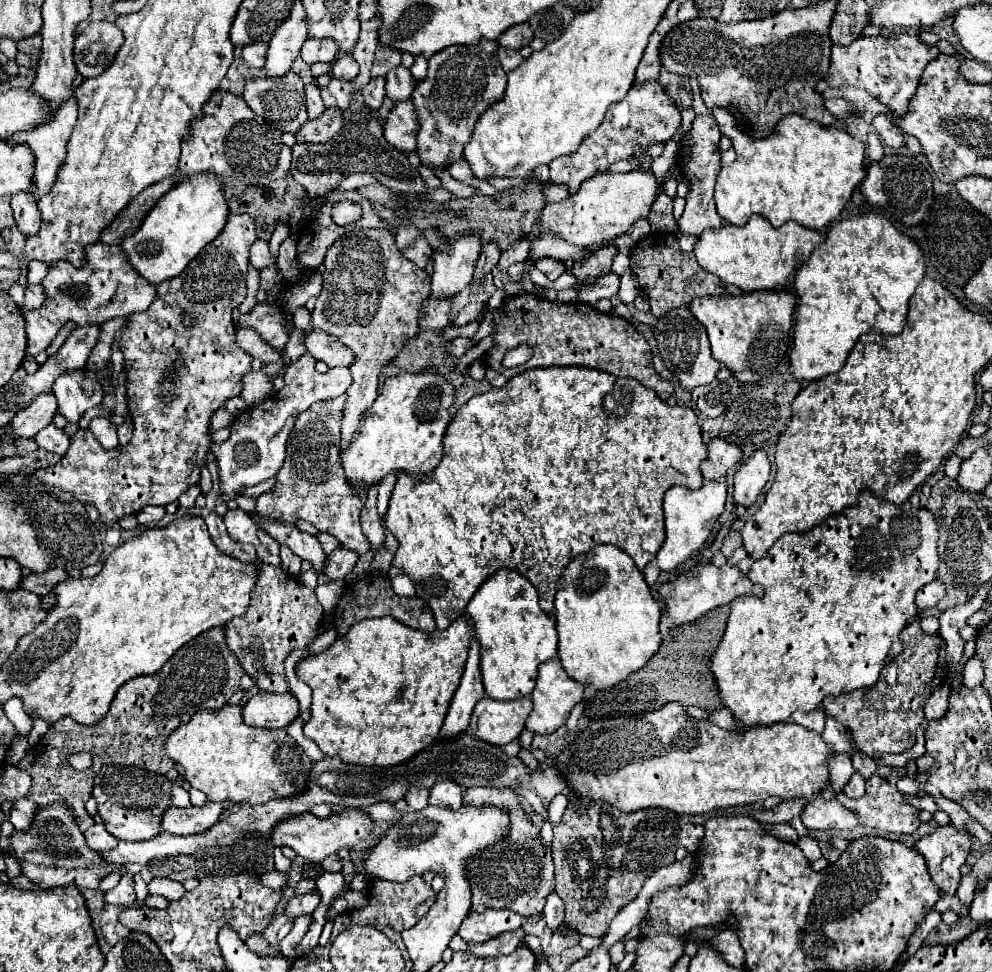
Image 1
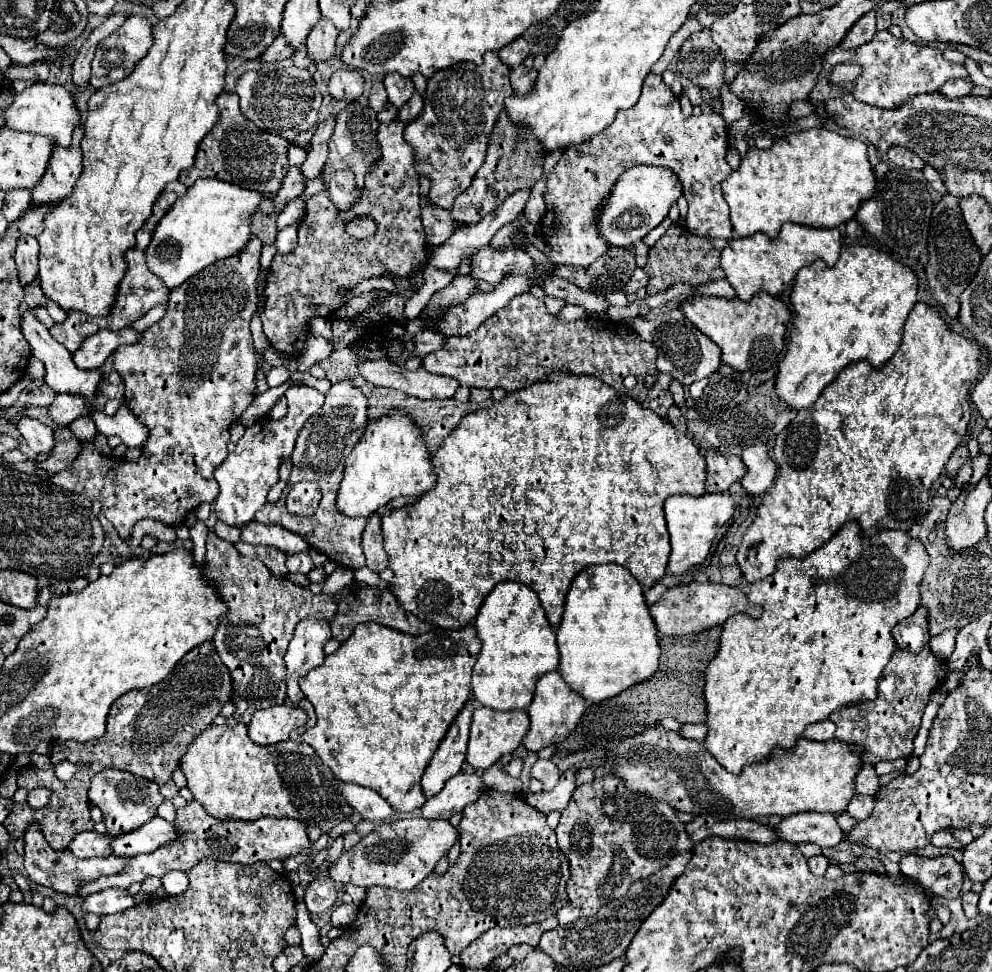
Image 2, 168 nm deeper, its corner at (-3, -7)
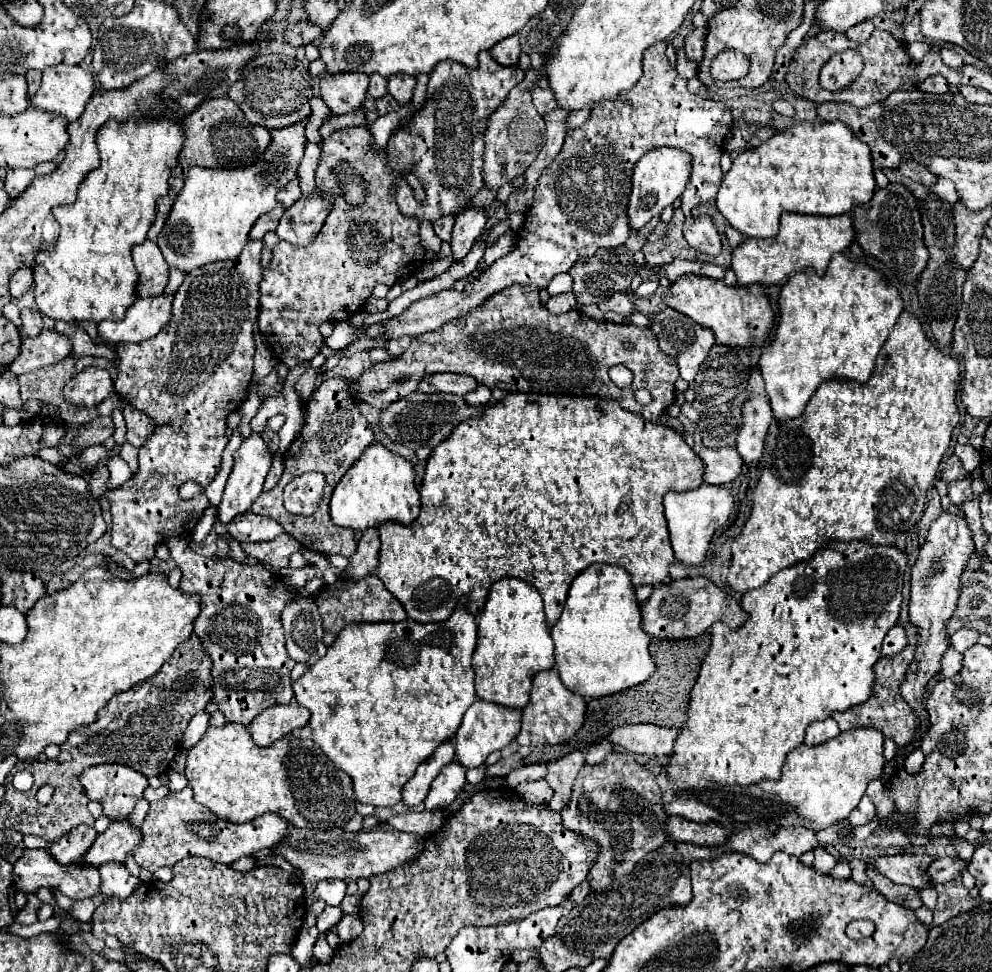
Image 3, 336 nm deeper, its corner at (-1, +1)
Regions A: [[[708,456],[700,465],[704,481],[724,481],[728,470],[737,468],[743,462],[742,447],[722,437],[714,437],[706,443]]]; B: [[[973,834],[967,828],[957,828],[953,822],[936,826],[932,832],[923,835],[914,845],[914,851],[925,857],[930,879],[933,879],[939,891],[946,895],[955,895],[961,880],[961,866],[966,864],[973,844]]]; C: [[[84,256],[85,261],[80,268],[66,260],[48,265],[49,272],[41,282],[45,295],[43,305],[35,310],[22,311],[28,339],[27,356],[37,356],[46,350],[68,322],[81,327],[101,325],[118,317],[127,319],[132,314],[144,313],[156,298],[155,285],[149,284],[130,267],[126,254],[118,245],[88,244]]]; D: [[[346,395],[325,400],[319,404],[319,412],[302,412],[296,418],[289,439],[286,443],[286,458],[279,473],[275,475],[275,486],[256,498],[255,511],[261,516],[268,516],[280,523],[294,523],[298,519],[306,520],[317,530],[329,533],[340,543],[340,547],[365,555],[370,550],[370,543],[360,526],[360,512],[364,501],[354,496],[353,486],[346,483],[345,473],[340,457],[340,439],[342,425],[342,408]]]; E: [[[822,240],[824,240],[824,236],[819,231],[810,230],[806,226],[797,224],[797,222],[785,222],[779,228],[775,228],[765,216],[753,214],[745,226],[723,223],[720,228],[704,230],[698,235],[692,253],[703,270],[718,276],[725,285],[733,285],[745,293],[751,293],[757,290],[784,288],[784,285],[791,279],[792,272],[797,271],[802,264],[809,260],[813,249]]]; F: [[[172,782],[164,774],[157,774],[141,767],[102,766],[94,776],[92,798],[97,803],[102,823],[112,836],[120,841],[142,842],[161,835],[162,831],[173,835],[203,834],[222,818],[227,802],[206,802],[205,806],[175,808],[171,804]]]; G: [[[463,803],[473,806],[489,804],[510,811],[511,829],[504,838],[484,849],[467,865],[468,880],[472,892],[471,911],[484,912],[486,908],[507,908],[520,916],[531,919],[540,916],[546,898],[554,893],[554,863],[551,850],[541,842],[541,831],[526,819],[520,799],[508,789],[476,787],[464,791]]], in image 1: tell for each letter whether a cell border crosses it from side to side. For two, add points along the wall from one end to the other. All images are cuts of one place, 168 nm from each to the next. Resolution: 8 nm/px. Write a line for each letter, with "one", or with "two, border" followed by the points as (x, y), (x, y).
A: one
B: one
C: one
D: one
E: one
F: two, border (171, 807), (161, 815), (162, 830)
G: one

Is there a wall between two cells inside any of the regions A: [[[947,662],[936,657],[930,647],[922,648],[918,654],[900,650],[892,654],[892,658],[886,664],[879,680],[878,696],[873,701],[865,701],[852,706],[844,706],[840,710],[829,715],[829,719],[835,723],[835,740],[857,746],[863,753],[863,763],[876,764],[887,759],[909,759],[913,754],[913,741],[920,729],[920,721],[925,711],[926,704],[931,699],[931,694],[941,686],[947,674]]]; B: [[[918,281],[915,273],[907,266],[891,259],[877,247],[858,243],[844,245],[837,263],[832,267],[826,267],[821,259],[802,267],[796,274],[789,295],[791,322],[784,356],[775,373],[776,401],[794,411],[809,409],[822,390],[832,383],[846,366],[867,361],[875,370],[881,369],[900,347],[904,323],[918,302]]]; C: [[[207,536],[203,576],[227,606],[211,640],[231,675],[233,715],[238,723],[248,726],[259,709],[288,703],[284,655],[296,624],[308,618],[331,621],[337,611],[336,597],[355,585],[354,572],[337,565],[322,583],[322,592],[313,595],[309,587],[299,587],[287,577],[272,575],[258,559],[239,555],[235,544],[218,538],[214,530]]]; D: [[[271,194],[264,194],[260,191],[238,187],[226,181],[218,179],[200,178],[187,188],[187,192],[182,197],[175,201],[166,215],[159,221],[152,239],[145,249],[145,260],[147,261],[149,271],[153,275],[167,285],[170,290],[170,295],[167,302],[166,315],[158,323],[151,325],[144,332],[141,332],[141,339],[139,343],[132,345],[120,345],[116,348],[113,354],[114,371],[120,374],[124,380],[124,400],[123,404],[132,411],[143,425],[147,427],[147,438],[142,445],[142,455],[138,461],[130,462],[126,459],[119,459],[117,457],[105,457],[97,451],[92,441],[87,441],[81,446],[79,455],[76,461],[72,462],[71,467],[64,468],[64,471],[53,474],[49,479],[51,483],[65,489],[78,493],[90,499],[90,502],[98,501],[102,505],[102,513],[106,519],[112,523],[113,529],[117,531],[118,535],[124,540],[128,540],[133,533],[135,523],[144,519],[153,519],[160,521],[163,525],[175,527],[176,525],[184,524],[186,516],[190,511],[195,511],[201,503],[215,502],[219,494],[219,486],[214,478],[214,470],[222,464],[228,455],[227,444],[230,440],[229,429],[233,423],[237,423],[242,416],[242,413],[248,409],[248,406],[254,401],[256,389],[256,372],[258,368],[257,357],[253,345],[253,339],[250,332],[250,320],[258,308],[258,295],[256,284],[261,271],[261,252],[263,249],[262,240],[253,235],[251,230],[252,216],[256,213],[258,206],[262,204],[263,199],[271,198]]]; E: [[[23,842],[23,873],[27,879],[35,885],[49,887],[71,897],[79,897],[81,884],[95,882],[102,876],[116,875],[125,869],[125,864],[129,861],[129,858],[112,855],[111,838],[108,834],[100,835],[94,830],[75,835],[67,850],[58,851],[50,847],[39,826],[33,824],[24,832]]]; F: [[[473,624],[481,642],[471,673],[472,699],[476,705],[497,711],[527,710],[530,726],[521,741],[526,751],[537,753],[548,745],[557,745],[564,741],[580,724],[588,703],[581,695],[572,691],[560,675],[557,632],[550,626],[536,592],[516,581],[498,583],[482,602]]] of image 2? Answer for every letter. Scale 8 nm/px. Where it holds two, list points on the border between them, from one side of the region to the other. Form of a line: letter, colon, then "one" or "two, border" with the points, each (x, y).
A: one
B: one
C: one
D: two, border (253, 235), (239, 252), (208, 264), (171, 289)
E: two, border (67, 851), (70, 851), (79, 858), (111, 855)
F: two, border (557, 670), (545, 672), (535, 682), (531, 703), (527, 709)

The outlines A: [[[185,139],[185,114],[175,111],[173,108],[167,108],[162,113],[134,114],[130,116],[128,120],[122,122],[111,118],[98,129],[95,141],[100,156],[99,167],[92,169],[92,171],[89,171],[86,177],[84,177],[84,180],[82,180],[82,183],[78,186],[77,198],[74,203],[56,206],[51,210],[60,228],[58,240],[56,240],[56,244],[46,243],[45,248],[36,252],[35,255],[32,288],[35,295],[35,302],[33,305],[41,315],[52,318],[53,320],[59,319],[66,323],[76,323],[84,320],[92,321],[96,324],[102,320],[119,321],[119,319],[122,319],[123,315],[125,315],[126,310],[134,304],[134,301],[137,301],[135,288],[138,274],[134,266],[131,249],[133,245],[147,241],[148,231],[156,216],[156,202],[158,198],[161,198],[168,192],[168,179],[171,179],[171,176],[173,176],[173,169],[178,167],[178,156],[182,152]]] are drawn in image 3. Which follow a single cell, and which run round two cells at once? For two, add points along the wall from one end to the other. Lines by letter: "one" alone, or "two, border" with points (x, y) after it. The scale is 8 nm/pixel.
A: one

